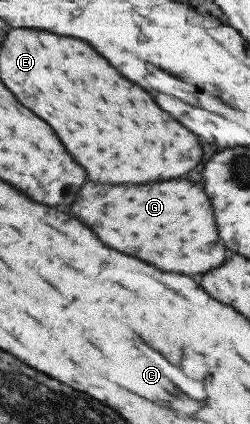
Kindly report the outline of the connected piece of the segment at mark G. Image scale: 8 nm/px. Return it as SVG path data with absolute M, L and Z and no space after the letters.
M88 180L76 202L70 206L70 212L84 224L88 224L110 248L120 248L130 256L142 258L145 262L156 264L166 272L180 274L200 274L210 268L216 268L224 262L224 246L216 236L212 222L212 208L200 186L190 184L188 180L168 180L168 182L150 182L150 184L126 184L112 186Z

